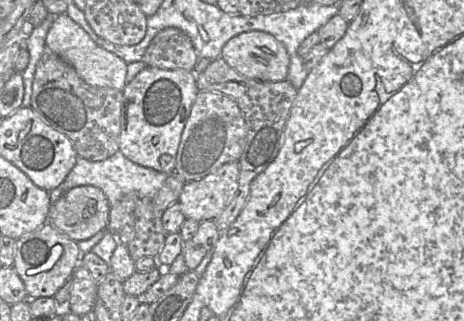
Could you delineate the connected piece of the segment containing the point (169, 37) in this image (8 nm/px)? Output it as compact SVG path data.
M169 27L155 35L142 61L147 67L194 71L198 60L188 35L180 29Z

